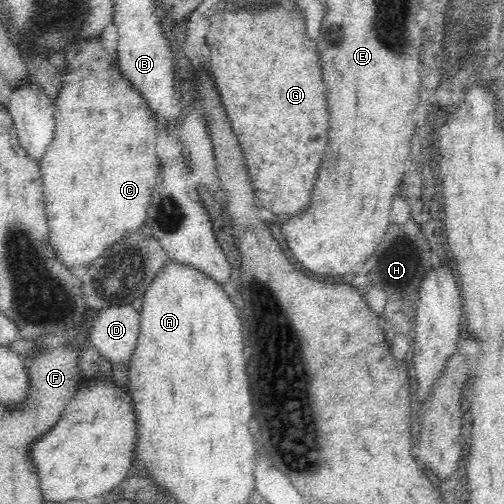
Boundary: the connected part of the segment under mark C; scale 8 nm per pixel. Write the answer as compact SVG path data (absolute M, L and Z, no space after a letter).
M98 37L77 42L65 48L65 58L69 69L68 73L63 74L63 87L60 89L58 98L55 102L55 129L53 141L46 149L46 154L42 157L39 169L42 175L43 193L45 198L45 211L49 229L49 244L55 252L55 257L62 262L64 268L71 273L74 268L90 268L96 260L100 260L110 248L114 248L114 244L120 244L122 240L126 240L126 236L130 233L142 232L143 224L146 223L147 210L150 199L159 181L158 157L156 157L156 139L158 138L159 122L156 121L154 113L150 111L150 107L146 107L146 101L142 99L142 95L138 94L138 90L132 87L132 83L122 77L118 66L110 68L110 56L104 47L100 45Z

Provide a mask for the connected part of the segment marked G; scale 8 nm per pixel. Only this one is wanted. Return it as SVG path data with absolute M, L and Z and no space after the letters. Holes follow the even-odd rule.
M274 8L274 12L266 12L266 10L256 10L256 12L248 12L248 10L242 10L242 12L226 12L222 18L218 16L214 20L212 16L210 28L205 37L205 42L210 49L210 62L209 70L212 79L214 79L214 86L218 89L222 106L226 108L226 115L228 120L232 124L232 130L234 135L238 138L240 146L242 146L242 152L244 152L245 165L248 166L248 174L250 174L250 184L254 189L255 202L260 210L264 209L273 216L280 220L280 216L286 216L286 214L296 214L300 210L304 210L310 200L312 200L312 188L314 188L314 182L316 182L316 174L318 174L318 164L322 160L322 154L324 154L324 148L326 148L326 138L328 134L302 134L302 132L328 132L328 106L326 106L326 94L324 94L324 82L322 82L322 74L320 74L320 64L318 64L318 54L316 54L316 48L312 42L306 42L306 26L304 26L304 16L292 8L286 12L286 8ZM314 120L326 120L326 126L322 126L322 130L310 130L314 126Z

